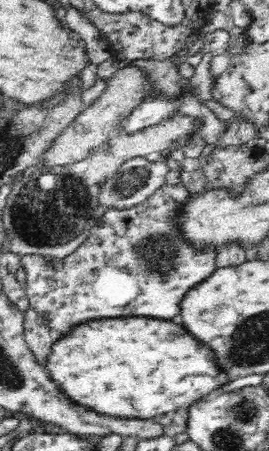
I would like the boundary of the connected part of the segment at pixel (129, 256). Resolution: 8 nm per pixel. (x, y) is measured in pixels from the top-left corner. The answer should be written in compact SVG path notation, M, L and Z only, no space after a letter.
M182 182L179 184L165 184L161 186L157 191L151 193L143 202L132 205L129 208L118 209L115 207L109 207L99 214L97 222L91 227L89 236L85 239L85 242L75 250L69 256L65 258L49 260L47 256L41 256L37 254L23 255L20 258L21 266L23 266L23 272L25 276L25 292L27 300L30 302L30 307L39 313L39 316L44 320L45 326L49 327L49 330L59 334L59 338L65 338L73 332L73 328L77 328L79 324L85 324L85 322L91 322L91 320L97 320L97 318L121 318L121 316L151 316L151 318L175 318L181 314L183 310L183 298L187 296L187 292L195 286L199 286L201 282L209 279L211 274L218 268L215 256L219 254L220 248L215 246L207 246L203 244L203 250L196 248L192 244L191 240L187 239L183 235L181 218L183 215L183 208L187 203L190 203L194 198L193 192L187 192L187 188L183 186Z

